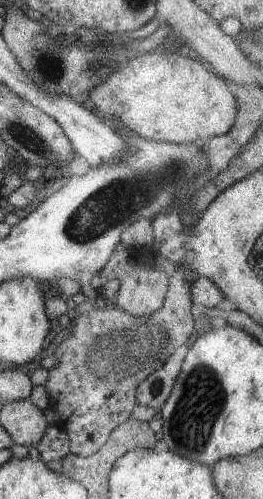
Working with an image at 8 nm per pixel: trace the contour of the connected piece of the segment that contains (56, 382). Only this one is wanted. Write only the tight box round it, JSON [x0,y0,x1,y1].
[45,267,194,456]

